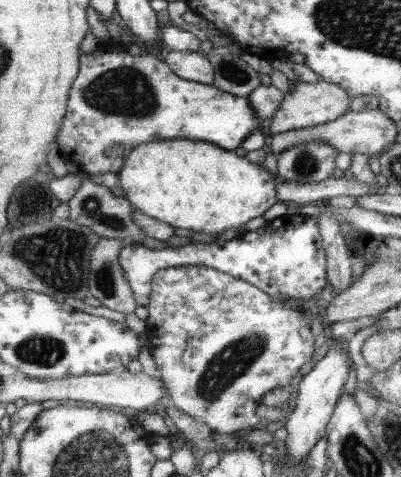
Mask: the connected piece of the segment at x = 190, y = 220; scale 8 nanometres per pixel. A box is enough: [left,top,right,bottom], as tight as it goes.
[119,139,278,235]

